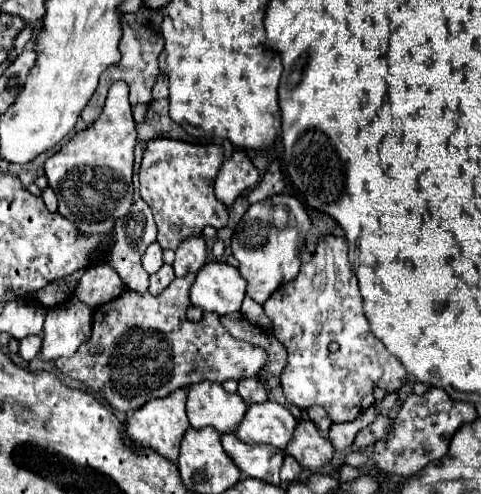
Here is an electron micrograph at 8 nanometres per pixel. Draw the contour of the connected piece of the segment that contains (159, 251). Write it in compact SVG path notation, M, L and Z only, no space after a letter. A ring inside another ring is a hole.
M153 242L147 252L143 254L143 268L153 274L155 270L159 270L163 266L163 248L159 246L159 242Z

